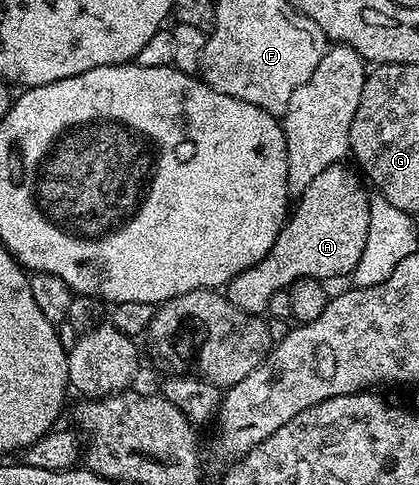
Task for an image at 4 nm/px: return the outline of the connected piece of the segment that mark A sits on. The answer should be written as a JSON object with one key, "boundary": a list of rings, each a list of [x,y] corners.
{"boundary":[[[345,163],[333,164],[315,181],[310,182],[298,197],[286,224],[283,225],[280,235],[277,236],[272,249],[268,250],[268,254],[259,263],[254,263],[248,270],[242,271],[225,285],[224,295],[226,300],[232,302],[232,306],[244,310],[245,313],[263,315],[267,311],[272,295],[278,290],[289,289],[298,280],[312,277],[328,282],[330,278],[340,278],[344,275],[347,277],[353,273],[368,238],[370,196],[362,186],[363,181],[359,173],[353,167],[350,169],[347,166],[349,165]]]}

